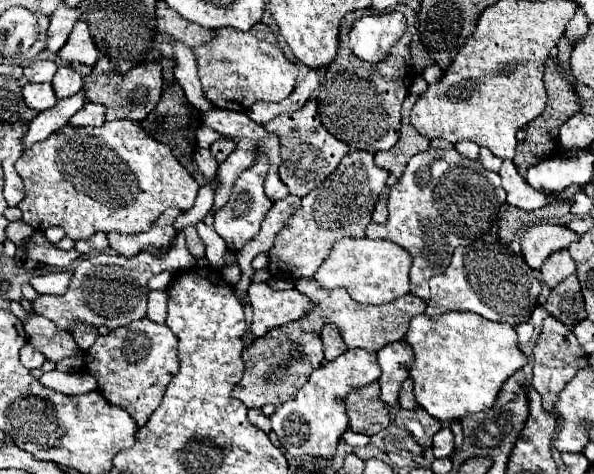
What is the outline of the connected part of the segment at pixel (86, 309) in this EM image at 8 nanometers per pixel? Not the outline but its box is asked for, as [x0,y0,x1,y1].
[32,232,196,330]

